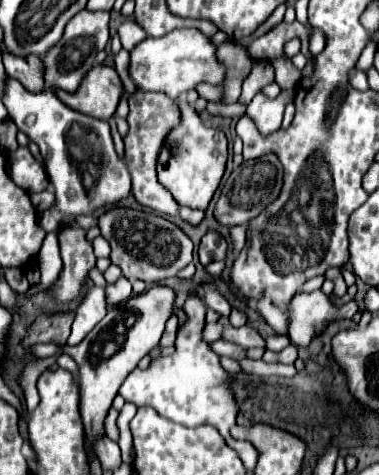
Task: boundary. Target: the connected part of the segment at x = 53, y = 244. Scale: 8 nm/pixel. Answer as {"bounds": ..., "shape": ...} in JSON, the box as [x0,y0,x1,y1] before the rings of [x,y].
{"bounds":[24,234,63,299],"shape":[[[53,234],[45,236],[43,248],[37,255],[39,269],[41,272],[41,281],[39,284],[32,286],[24,297],[29,299],[38,292],[47,289],[58,278],[63,268],[63,262],[60,255],[59,240]]]}

